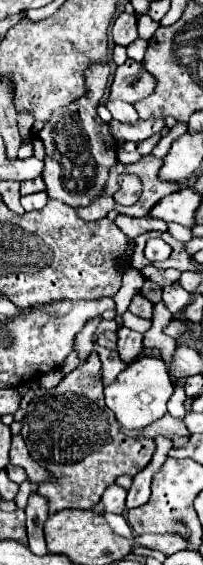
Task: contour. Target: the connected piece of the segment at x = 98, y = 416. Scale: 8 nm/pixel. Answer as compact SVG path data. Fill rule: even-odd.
M93 351L89 355L89 359L81 367L77 367L75 371L65 375L57 387L37 393L25 411L21 437L25 437L31 457L57 477L55 483L49 483L49 485L41 483L37 489L37 493L47 499L49 515L53 515L61 509L95 509L101 501L103 491L119 475L129 475L129 477L137 475L151 461L151 455L155 451L155 443L151 437L145 437L145 435L125 437L119 431L113 411L105 405L99 371L101 371L101 361L99 361L97 353Z

